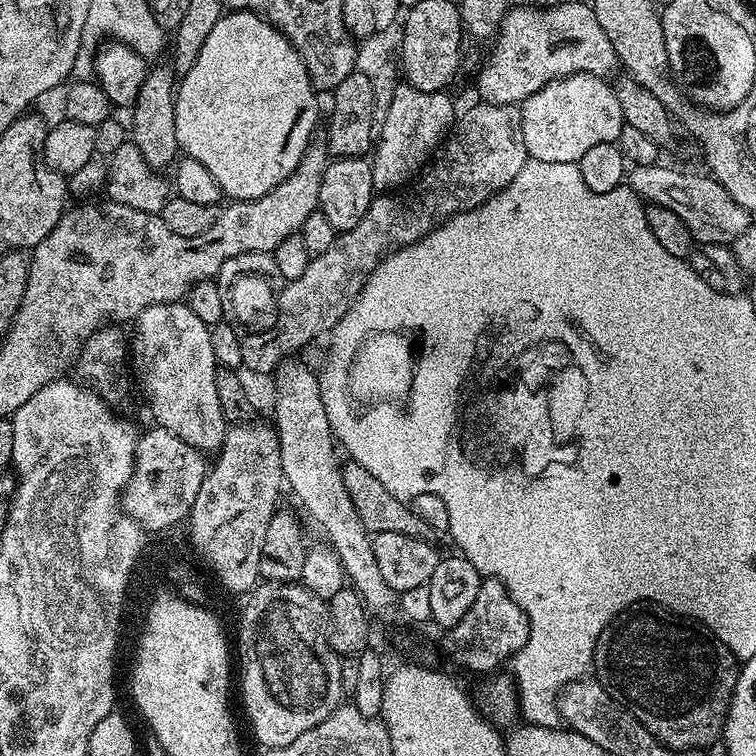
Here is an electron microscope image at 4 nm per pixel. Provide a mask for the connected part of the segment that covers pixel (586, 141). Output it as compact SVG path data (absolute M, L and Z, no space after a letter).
M583 72L550 82L523 100L520 121L529 157L538 162L575 164L598 143L617 143L626 125L616 89L608 83L603 76Z

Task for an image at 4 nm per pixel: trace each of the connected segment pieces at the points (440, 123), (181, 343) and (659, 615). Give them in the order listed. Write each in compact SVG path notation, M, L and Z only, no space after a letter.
M407 82L397 83L381 136L372 154L372 184L380 192L411 183L445 143L456 121L449 93L418 90Z
M177 302L146 306L131 328L130 368L135 383L137 380L148 395L153 421L198 451L215 453L224 440L226 421L222 406L218 406L218 365L210 346L211 327L197 318L187 303Z
M636 606L627 614L621 614L615 620L611 620L602 630L594 650L592 668L594 669L595 679L604 687L606 694L610 694L610 698L614 698L614 702L618 702L629 714L634 718L638 718L638 722L642 722L642 726L646 726L646 730L650 730L650 734L654 734L654 738L658 738L666 747L675 750L677 753L686 754L692 748L707 750L715 740L717 743L723 737L724 723L728 717L732 695L740 677L741 665L738 663L735 654L709 628L704 628L683 616L677 616L675 612L669 612L667 608Z

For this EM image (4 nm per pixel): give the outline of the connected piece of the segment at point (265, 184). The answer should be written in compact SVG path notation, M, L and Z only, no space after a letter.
M225 11L224 16L214 25L214 30L210 30L210 35L206 37L206 42L198 53L198 62L194 62L194 66L190 66L188 73L179 77L178 80L176 129L178 130L180 151L183 155L193 156L198 162L202 162L202 166L206 166L206 170L210 170L210 174L214 174L214 182L218 182L221 193L225 197L232 196L228 198L236 202L261 200L266 194L270 194L270 190L274 190L274 186L278 186L278 182L282 182L287 176L294 174L298 162L302 162L302 154L306 154L308 145L313 143L312 131L315 130L316 123L320 120L320 104L316 101L316 96L318 97L318 90L313 86L310 74L306 70L298 50L294 50L292 43L269 20L263 20L256 12Z

